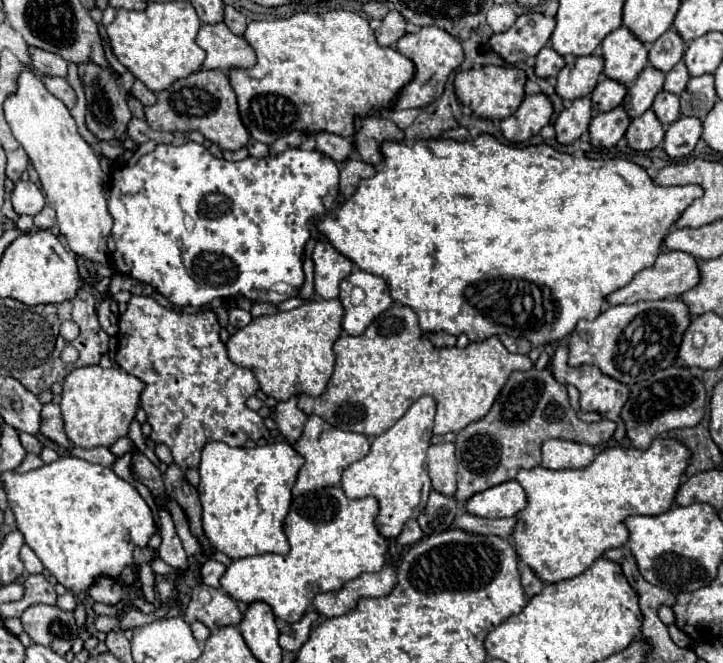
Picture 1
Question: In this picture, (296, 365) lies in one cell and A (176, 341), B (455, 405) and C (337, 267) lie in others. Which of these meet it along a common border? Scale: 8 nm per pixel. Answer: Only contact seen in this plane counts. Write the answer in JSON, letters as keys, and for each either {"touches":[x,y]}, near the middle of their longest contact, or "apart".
{"A":{"touches":[243,366]},"B":{"touches":[331,375]},"C":{"touches":[327,298]}}

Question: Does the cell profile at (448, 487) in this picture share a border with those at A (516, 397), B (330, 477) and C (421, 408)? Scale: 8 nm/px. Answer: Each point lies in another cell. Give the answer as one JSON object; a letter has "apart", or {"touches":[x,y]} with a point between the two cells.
{"A":{"touches":[456,469]},"B":"apart","C":{"touches":[427,467]}}

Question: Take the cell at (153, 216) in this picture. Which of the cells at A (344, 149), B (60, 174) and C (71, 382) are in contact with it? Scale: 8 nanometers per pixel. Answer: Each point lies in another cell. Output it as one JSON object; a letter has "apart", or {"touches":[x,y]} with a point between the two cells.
{"A":{"touches":[327,156]},"B":{"touches":[107,206]},"C":"apart"}

